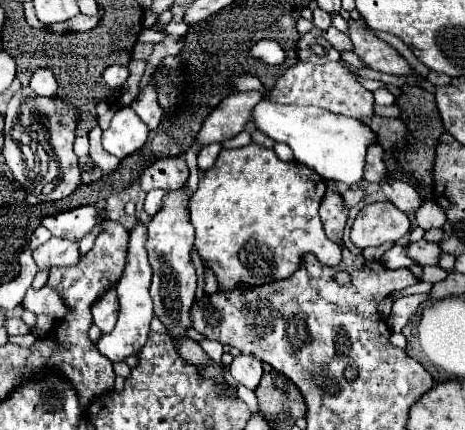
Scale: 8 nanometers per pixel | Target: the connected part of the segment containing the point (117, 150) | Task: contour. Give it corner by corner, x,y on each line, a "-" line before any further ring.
130,108
118,110
110,122
110,128
102,134
102,146
116,158
126,158
140,150
148,138
146,124

